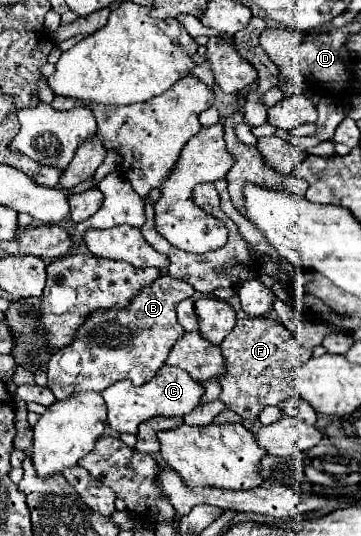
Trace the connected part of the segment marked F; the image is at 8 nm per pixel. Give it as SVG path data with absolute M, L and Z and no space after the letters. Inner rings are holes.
M272 318L238 320L236 328L222 340L220 348L228 362L228 372L220 378L220 400L228 410L234 410L238 416L250 422L256 422L262 408L278 406L282 400L296 394L292 370L312 356L312 352L300 346L300 342L284 324Z

